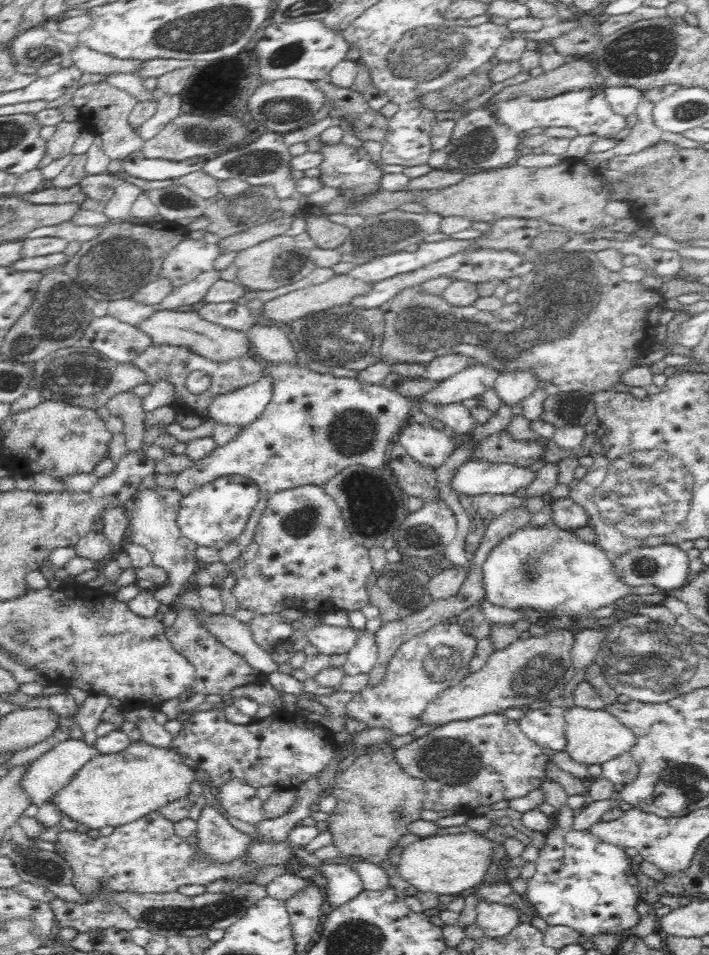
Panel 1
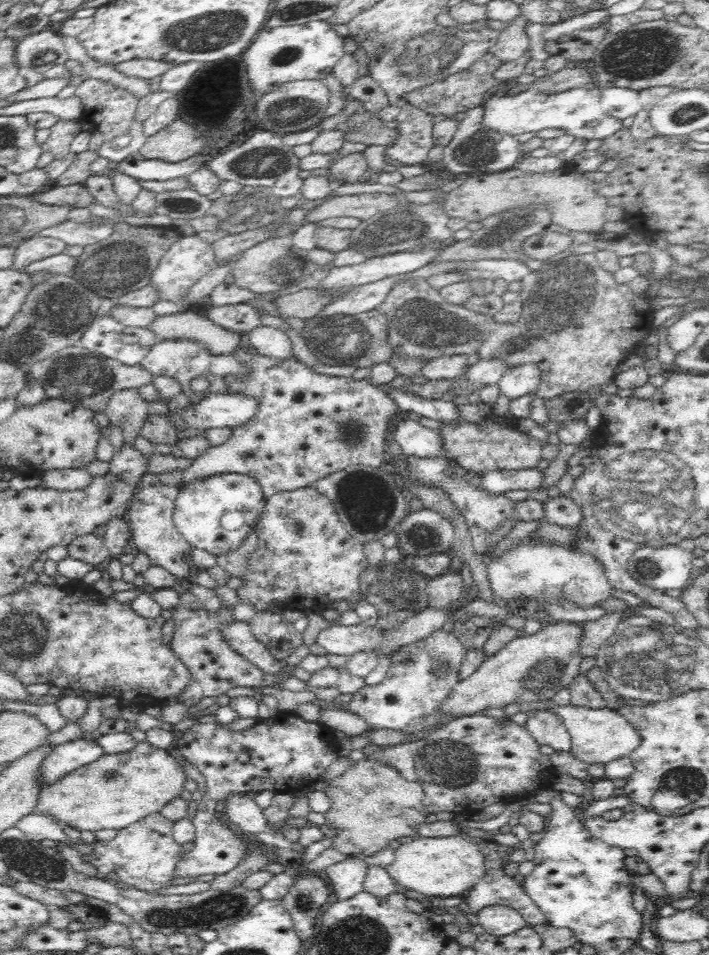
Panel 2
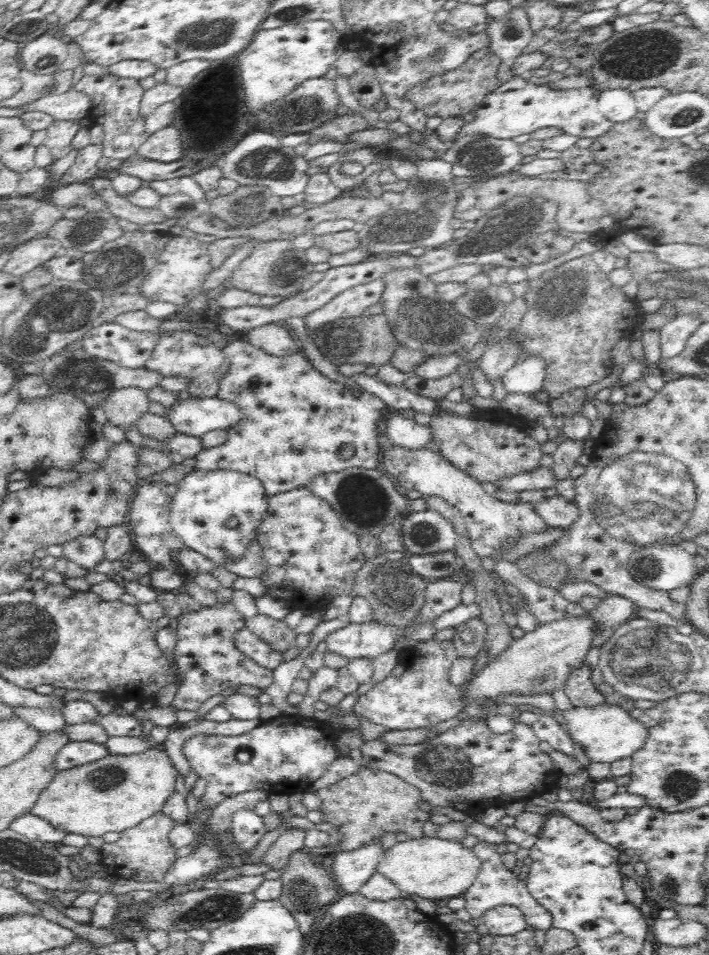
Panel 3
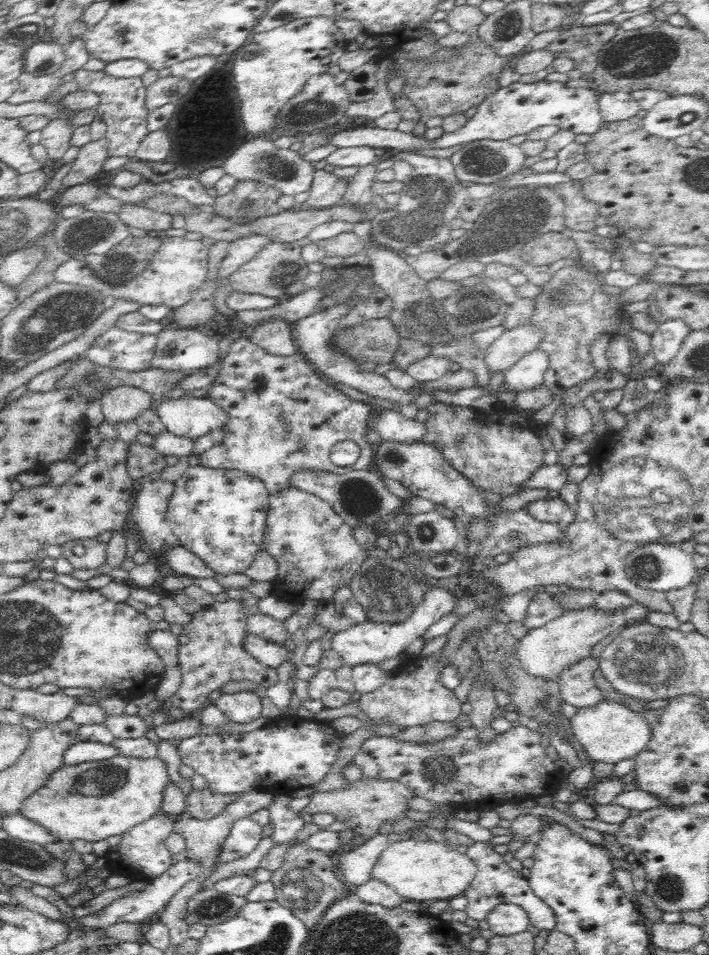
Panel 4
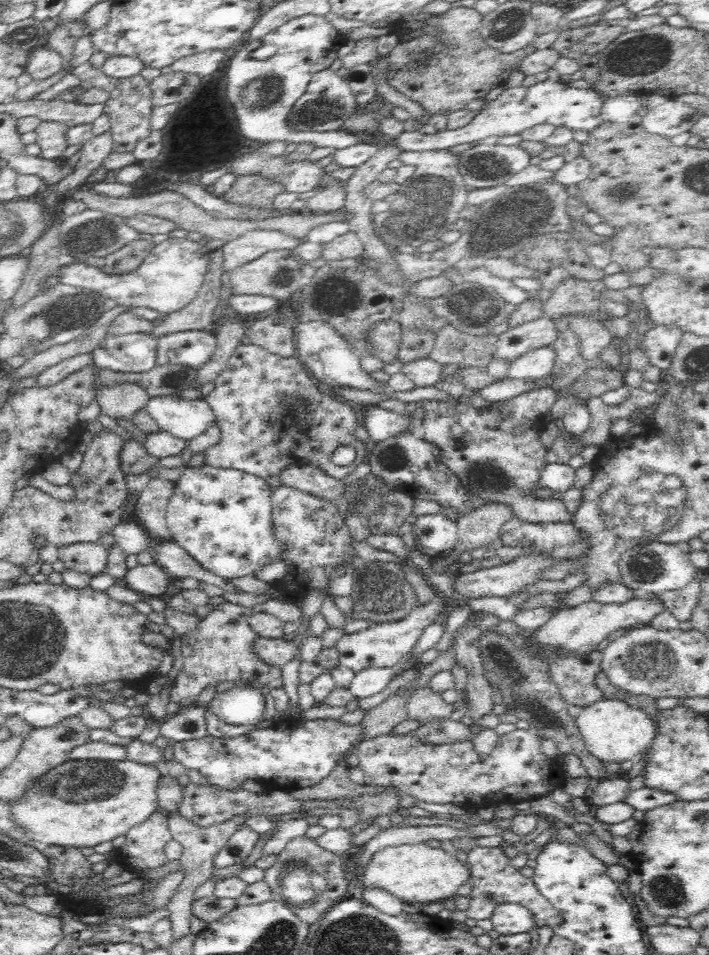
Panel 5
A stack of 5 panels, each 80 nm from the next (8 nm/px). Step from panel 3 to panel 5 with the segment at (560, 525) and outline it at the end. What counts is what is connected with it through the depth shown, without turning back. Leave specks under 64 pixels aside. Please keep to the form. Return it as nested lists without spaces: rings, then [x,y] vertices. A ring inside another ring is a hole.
[[[543,388],[538,390],[531,390],[530,392],[525,392],[519,395],[514,396],[514,398],[509,398],[508,400],[503,400],[500,402],[489,401],[487,406],[482,408],[474,407],[471,403],[463,404],[462,401],[459,401],[458,398],[451,398],[447,401],[443,400],[426,400],[423,401],[424,408],[424,418],[423,426],[425,430],[425,437],[423,438],[429,445],[439,449],[439,461],[442,465],[454,473],[454,476],[460,481],[462,488],[467,491],[467,494],[472,496],[478,496],[482,501],[486,501],[487,504],[504,504],[511,509],[513,518],[518,518],[521,522],[526,522],[527,524],[552,524],[558,522],[569,522],[572,521],[572,515],[570,515],[565,508],[565,505],[561,500],[553,499],[540,499],[536,496],[535,492],[539,489],[539,478],[542,470],[545,469],[547,465],[546,453],[548,449],[546,446],[539,441],[539,431],[544,427],[548,411],[550,410],[553,402],[556,400],[557,391],[553,388]]]

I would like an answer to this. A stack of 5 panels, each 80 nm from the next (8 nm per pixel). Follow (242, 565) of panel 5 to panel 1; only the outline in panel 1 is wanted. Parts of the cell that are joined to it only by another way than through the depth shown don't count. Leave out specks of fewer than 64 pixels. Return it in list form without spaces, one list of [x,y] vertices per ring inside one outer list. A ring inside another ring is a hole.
[[[238,474],[220,476],[183,496],[178,510],[177,526],[182,535],[197,546],[220,551],[234,544],[244,534],[246,524],[260,500],[259,486],[251,478]]]

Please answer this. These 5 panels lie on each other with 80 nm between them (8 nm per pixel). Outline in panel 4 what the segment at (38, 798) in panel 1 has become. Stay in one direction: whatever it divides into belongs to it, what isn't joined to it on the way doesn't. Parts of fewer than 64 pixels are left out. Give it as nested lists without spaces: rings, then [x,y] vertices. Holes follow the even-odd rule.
[[[80,741],[65,750],[63,761],[64,766],[86,766],[94,762],[108,761],[118,755],[122,755],[120,750],[111,744]]]

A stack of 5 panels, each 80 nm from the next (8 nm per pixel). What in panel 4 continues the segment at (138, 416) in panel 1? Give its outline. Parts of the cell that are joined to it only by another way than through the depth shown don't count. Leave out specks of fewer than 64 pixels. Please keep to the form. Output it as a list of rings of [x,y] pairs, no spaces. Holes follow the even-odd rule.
[[[132,385],[117,386],[102,392],[100,396],[104,422],[130,422],[151,408],[151,396],[141,388]]]

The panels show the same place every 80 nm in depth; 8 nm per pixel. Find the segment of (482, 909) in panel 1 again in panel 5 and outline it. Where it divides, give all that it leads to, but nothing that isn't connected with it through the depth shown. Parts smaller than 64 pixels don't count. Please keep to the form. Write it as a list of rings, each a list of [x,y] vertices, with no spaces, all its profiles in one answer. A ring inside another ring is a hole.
[[[514,902],[498,904],[491,920],[494,930],[504,936],[528,933],[536,928],[534,915],[530,910]]]

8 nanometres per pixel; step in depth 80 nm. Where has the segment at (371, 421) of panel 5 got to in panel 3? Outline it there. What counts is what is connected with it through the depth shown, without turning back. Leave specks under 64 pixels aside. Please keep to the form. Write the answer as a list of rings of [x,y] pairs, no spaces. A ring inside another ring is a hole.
[[[399,413],[388,415],[384,434],[393,445],[396,444],[408,450],[418,450],[424,446],[433,447],[430,427],[416,423],[414,418],[404,418]]]

